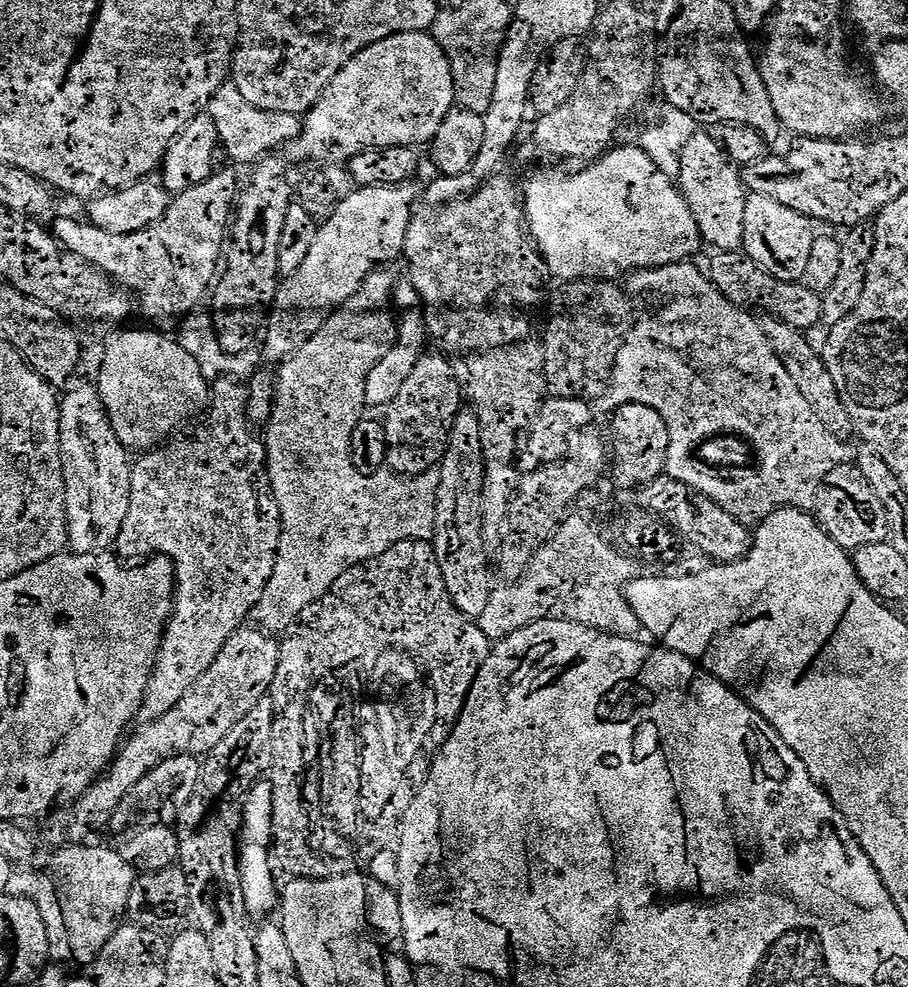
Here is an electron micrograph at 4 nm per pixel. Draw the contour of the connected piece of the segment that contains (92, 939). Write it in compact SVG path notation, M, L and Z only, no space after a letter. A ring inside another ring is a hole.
M60 846L48 860L41 872L17 871L12 877L10 889L13 896L26 896L40 907L48 927L48 943L53 957L60 960L81 960L91 965L99 956L106 942L116 933L125 919L130 890L137 878L137 871L125 862L123 855L112 848L88 848L89 846Z

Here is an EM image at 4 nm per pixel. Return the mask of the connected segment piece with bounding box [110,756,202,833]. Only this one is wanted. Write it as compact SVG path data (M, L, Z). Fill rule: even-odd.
M171 756L166 758L114 810L111 831L127 833L133 826L147 826L149 824L175 825L178 814L186 802L190 802L197 795L196 787L199 789L202 784L202 764L194 756ZM132 824L132 825L131 825ZM129 827L129 828L128 828ZM128 828L128 829L127 829Z

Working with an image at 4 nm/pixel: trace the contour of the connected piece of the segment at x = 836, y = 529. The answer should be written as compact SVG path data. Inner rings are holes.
M851 462L841 464L834 474L836 479L838 478L838 482L826 482L816 496L814 514L823 528L847 552L856 551L862 546L887 543L890 538L888 536L888 520L890 516L883 500L880 498L881 493L877 490L877 487L875 486L874 488L869 478Z

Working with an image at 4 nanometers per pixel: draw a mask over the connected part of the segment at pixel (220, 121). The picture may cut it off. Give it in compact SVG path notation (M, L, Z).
M225 81L206 109L214 124L218 127L218 134L222 143L223 151L234 160L237 165L248 164L247 166L259 163L265 155L273 153L276 148L286 142L297 141L303 128L301 117L292 114L285 114L281 111L259 110L252 106L246 98L239 93L236 84L232 81Z

